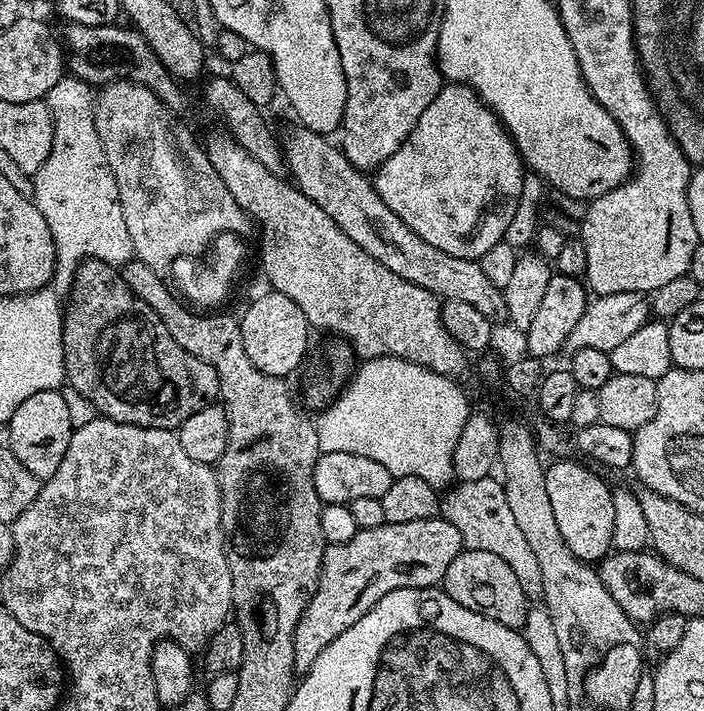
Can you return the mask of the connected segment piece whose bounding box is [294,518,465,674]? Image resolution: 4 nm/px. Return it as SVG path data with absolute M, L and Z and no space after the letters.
M443 518L374 526L374 530L357 530L350 542L328 544L324 549L316 593L314 598L310 598L294 634L295 671L300 674L308 672L310 666L314 666L318 654L322 654L322 650L326 650L326 646L330 646L338 634L342 634L342 630L350 630L350 626L354 626L354 622L358 622L358 618L362 618L362 614L369 612L378 601L386 598L386 594L399 588L437 587L443 581L450 562L454 562L454 558L458 558L464 549L462 534Z

